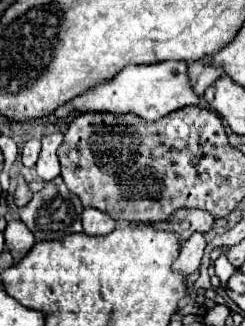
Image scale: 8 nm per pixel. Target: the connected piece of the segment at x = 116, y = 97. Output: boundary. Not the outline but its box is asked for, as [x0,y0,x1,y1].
[50,61,204,121]

